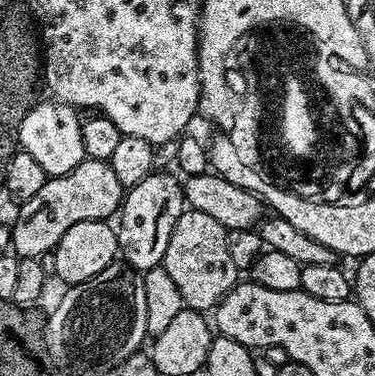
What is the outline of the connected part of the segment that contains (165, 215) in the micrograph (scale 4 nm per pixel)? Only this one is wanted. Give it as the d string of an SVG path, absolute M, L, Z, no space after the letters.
M154 171L143 183L135 183L124 194L119 210L121 225L116 226L116 231L120 260L138 271L158 268L164 262L171 231L175 231L175 223L186 208L182 182L169 173Z

